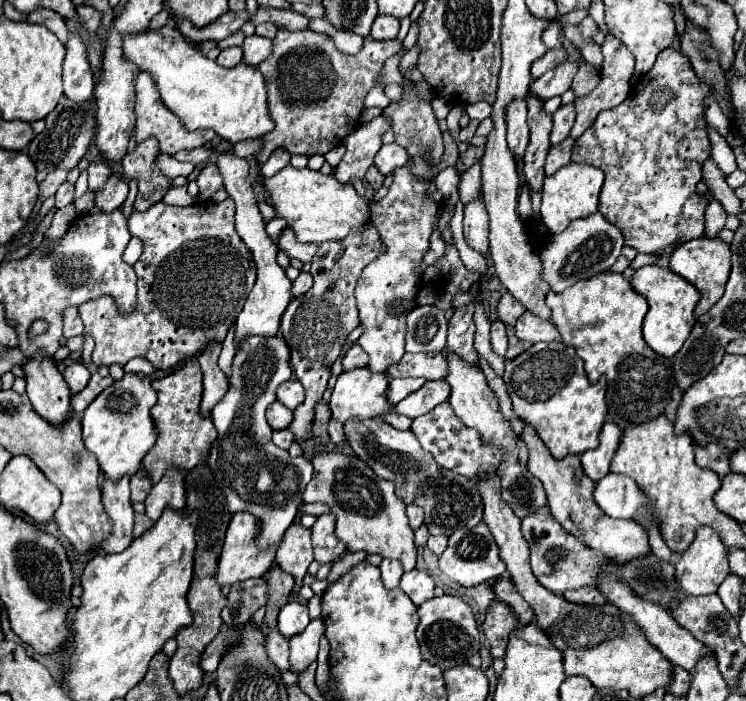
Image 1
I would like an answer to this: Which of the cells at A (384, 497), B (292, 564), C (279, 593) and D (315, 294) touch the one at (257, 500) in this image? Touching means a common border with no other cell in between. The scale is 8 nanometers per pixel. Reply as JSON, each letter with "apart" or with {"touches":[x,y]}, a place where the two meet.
{"A":{"touches":[309,481]},"B":{"touches":[283,536]},"C":"apart","D":{"touches":[288,349]}}

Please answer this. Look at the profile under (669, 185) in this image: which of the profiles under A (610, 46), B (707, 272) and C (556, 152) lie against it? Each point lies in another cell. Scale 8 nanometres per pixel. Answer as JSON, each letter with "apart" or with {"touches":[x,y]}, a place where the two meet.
{"A":{"touches":[604,110]},"B":{"touches":[691,239]},"C":{"touches":[571,151]}}

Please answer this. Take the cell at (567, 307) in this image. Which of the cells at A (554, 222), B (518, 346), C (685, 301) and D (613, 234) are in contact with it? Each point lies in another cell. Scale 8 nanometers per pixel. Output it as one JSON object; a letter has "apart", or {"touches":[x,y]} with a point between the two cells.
{"A":"apart","B":"apart","C":{"touches":[643,321]},"D":{"touches":[579,281]}}

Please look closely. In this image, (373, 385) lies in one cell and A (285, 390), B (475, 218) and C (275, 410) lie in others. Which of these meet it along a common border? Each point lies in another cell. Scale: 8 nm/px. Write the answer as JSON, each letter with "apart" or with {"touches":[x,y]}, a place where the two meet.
{"A":"apart","B":"apart","C":"apart"}

